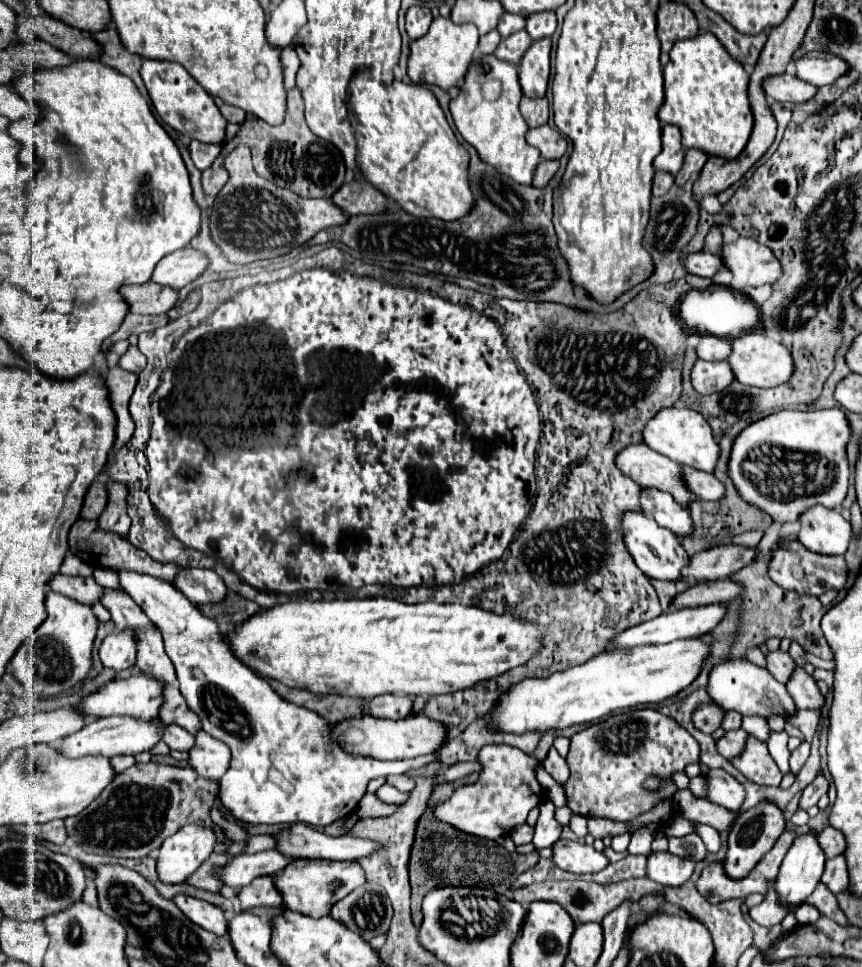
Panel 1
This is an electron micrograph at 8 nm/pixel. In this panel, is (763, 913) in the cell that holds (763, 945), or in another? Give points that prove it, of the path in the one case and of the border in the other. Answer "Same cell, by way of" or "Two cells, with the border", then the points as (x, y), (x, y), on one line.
Two cells, with the border (749, 914), (752, 917), (752, 920), (760, 924), (760, 926), (771, 928), (773, 926), (776, 926), (777, 924), (781, 924)

